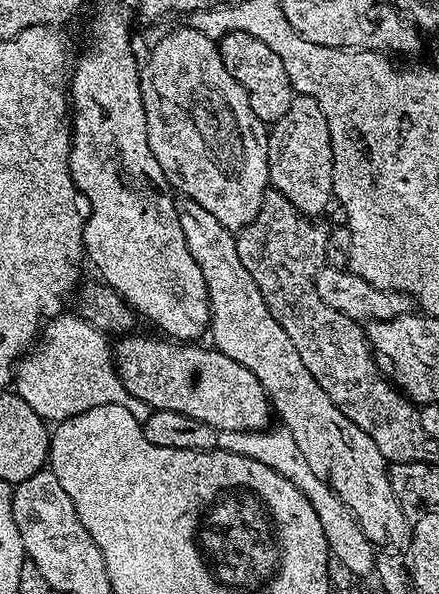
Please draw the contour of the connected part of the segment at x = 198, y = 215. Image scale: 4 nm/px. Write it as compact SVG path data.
M178 194L173 204L179 229L183 229L183 241L187 241L187 249L191 257L195 257L195 265L199 265L199 273L203 273L207 285L208 334L213 335L212 346L255 373L255 381L259 381L267 393L272 414L276 418L278 415L280 426L295 437L295 445L299 445L311 469L341 498L343 505L347 505L365 536L375 545L380 544L385 531L404 525L406 515L393 492L383 453L379 453L375 441L371 441L359 425L339 413L335 401L323 393L323 385L311 377L283 325L271 317L271 309L267 309L267 301L263 301L255 277L251 277L243 261L239 261L234 232L219 225L219 221L211 217L203 205L191 201L191 197Z

